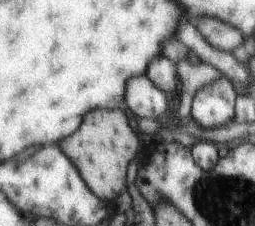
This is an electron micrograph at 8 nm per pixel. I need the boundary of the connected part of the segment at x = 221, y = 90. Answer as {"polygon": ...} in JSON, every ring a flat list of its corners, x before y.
{"polygon":[[221,76,197,91,192,101,191,117,204,128,227,126,234,122,239,97,233,82]]}

